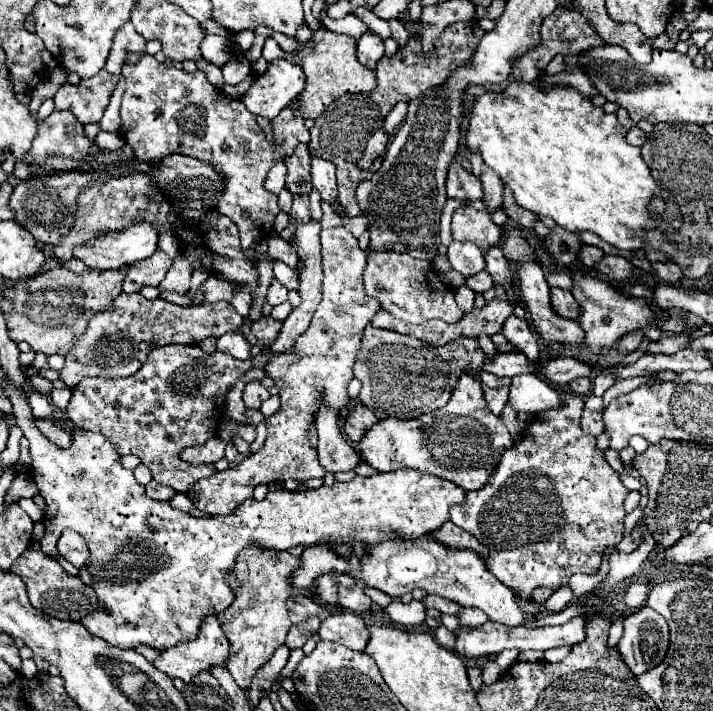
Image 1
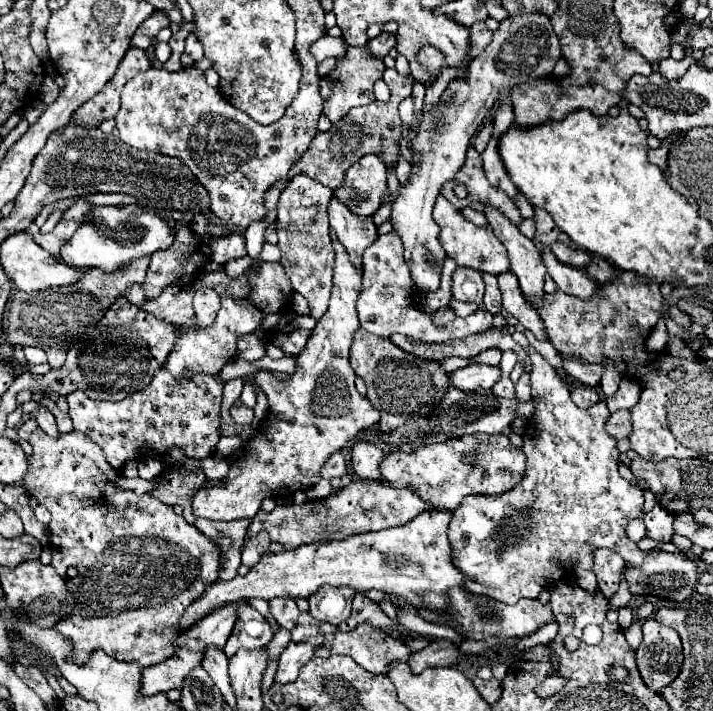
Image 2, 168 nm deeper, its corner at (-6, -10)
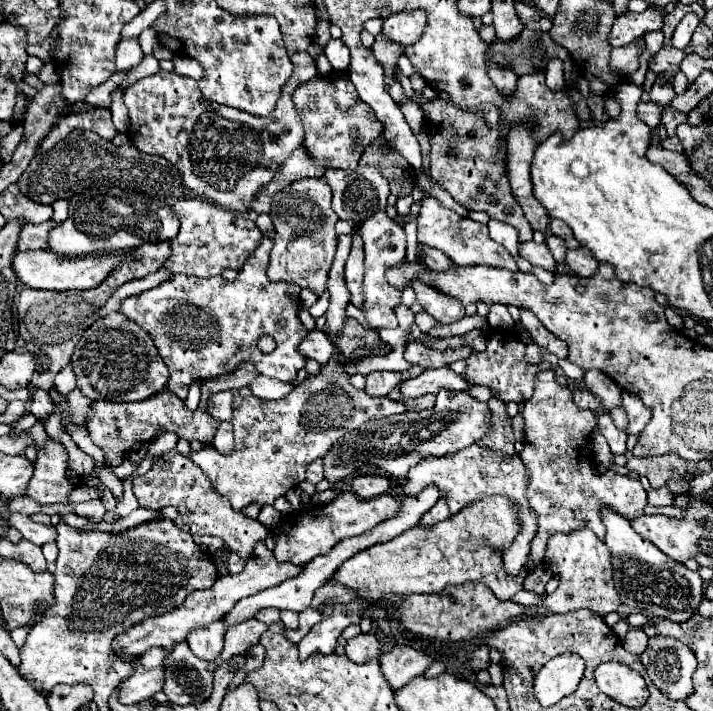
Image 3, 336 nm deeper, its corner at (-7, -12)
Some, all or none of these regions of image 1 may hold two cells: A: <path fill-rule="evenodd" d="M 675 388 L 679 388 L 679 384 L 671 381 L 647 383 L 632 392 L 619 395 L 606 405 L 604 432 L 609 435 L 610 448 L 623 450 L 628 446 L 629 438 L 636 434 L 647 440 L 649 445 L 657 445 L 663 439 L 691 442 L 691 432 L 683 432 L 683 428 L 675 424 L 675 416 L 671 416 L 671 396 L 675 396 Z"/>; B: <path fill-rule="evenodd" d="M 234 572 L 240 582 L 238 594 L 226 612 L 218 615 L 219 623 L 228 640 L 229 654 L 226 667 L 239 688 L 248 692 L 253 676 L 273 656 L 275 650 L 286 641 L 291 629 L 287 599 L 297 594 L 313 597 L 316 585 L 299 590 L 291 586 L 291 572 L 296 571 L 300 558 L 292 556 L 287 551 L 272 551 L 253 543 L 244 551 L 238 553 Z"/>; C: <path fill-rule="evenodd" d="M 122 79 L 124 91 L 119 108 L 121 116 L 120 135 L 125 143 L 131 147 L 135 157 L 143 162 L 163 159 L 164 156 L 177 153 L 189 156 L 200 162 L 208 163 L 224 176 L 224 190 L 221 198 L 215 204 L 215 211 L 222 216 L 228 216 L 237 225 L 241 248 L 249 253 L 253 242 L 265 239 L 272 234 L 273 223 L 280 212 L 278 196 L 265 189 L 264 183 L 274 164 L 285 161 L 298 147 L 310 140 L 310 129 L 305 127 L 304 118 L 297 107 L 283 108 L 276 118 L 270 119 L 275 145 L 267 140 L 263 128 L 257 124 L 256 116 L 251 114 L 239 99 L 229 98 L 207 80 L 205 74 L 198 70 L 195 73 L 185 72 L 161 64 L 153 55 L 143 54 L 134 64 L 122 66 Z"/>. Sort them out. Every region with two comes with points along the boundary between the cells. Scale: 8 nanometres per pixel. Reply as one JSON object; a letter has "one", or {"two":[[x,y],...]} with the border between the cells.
{"A":"one","B":"one","C":"one"}

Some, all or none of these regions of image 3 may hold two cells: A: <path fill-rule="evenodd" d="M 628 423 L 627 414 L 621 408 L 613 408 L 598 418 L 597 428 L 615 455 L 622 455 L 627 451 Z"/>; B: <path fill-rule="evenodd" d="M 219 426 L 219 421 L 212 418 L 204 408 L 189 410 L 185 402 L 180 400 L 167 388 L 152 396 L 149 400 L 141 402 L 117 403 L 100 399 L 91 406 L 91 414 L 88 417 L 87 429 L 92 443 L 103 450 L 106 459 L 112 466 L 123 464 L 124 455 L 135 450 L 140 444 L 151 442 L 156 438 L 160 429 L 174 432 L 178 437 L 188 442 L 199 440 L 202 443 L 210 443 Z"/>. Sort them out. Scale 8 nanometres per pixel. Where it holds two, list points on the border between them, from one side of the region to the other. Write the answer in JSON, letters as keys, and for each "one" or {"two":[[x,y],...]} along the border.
{"A":{"two":[[608,412],[614,425],[626,433]]},"B":"one"}

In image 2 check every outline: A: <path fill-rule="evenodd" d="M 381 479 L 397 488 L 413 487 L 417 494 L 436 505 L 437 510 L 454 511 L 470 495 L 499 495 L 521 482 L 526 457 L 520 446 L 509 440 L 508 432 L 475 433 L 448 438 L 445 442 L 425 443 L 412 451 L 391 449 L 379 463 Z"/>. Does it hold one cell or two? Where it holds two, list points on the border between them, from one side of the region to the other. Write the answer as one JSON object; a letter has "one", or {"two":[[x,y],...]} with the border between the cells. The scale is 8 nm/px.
{"A":"one"}

